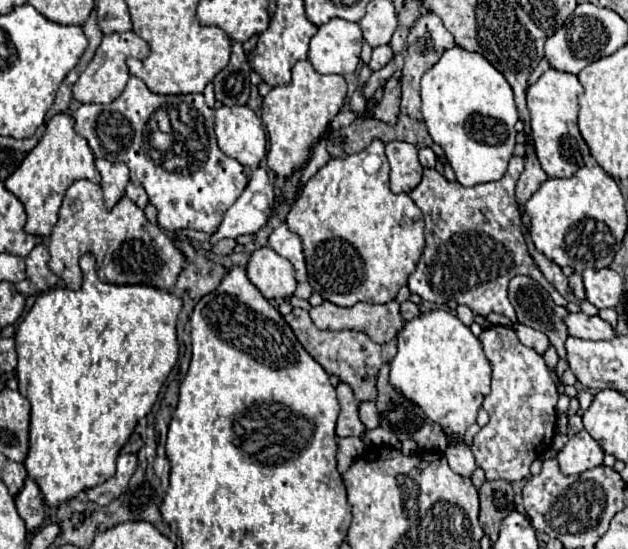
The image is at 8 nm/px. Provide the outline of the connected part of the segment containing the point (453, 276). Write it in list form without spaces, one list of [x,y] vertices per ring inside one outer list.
[[[513,156],[509,160],[509,168],[501,180],[495,182],[483,182],[475,184],[471,188],[461,186],[459,182],[447,182],[443,174],[439,174],[435,168],[427,168],[423,172],[423,180],[419,186],[409,194],[411,200],[423,210],[425,218],[425,240],[427,246],[423,250],[423,256],[417,264],[417,270],[409,276],[409,290],[413,294],[419,294],[427,302],[443,304],[449,298],[455,296],[457,304],[465,304],[473,310],[473,314],[487,316],[491,312],[503,314],[513,322],[513,306],[507,298],[507,284],[517,274],[527,274],[535,278],[557,304],[567,306],[567,300],[547,282],[541,270],[537,268],[535,260],[529,256],[525,236],[523,236],[523,224],[521,224],[521,212],[515,200],[515,184],[519,180],[519,174],[523,172],[523,158]]]

